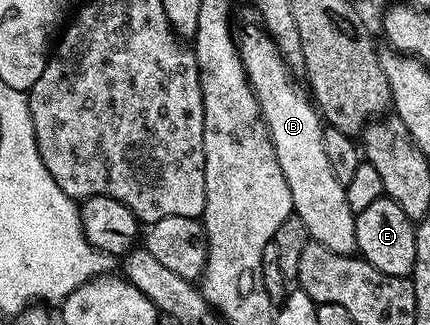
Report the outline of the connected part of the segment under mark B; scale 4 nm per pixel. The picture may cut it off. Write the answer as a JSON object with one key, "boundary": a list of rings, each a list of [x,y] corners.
{"boundary":[[[254,26],[240,33],[239,47],[245,73],[257,96],[261,117],[269,128],[269,137],[279,158],[279,170],[283,170],[283,178],[287,178],[287,186],[291,190],[294,213],[303,218],[303,226],[307,226],[310,237],[316,243],[327,246],[327,250],[335,254],[354,255],[357,252],[357,217],[351,206],[347,206],[345,186],[339,182],[339,178],[335,178],[327,162],[327,153],[323,150],[325,128],[320,111],[315,107],[310,93],[293,81],[294,73],[264,28]]]}

